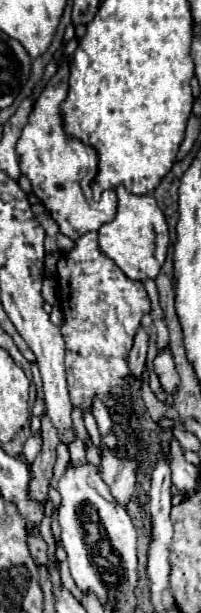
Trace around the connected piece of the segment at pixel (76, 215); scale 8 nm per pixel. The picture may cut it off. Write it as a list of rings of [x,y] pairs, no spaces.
[[[72,57],[60,61],[56,75],[46,83],[44,91],[40,93],[38,101],[34,103],[30,121],[22,129],[22,135],[18,139],[16,153],[18,153],[22,173],[30,179],[32,191],[44,203],[50,217],[58,223],[60,233],[76,241],[84,233],[98,231],[104,223],[112,221],[112,217],[116,215],[118,199],[116,199],[114,191],[104,191],[98,201],[86,197],[86,193],[84,193],[84,187],[88,189],[88,183],[96,175],[98,157],[92,147],[88,147],[76,139],[70,139],[62,129],[60,103],[66,99],[66,93],[68,93],[70,61],[72,61]]]

